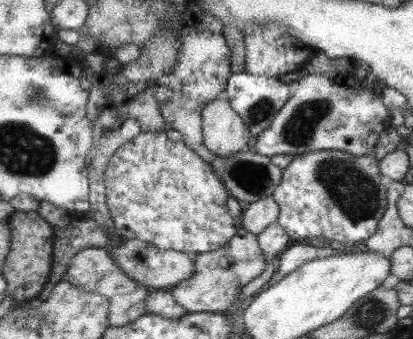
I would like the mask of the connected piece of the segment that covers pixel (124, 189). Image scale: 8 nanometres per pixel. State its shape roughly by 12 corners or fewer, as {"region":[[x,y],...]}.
{"region":[[166,132],[109,160],[117,234],[205,254],[239,232],[224,181]]}

